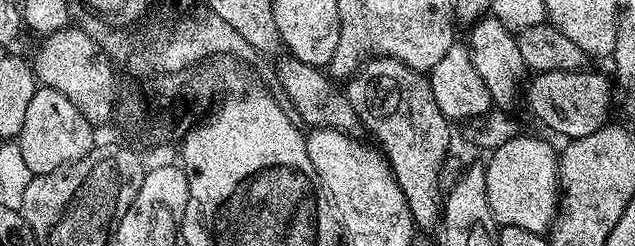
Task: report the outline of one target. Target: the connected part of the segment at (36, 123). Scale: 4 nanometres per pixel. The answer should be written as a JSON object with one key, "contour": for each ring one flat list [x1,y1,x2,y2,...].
{"contour":[[37,87,34,98,30,98,30,106,26,110,26,122,22,122,22,130,18,137,23,160,32,171,33,176,50,174,50,170,61,168,64,164,82,158,94,146,92,140,94,126,78,114,78,106,53,88]]}

